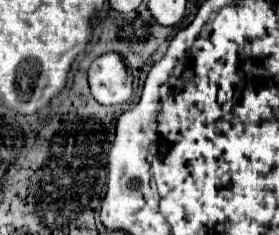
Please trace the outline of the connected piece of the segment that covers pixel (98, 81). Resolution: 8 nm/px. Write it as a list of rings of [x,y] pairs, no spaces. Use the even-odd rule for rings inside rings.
[[[103,54],[89,66],[89,88],[99,104],[123,104],[129,100],[133,90],[133,74],[125,60],[115,54]]]

